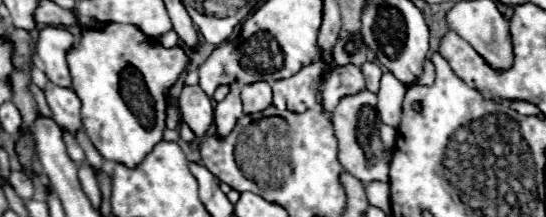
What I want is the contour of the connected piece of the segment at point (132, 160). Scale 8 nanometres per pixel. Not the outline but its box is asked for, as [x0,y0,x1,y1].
[67,23,191,167]

